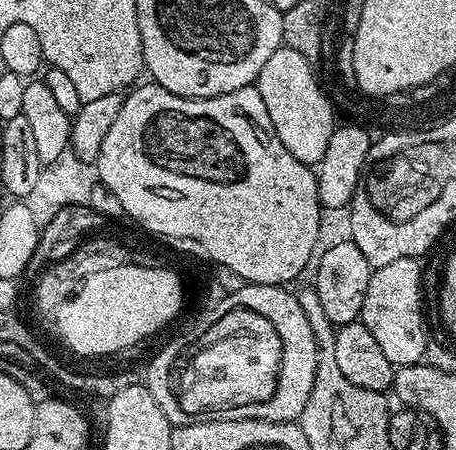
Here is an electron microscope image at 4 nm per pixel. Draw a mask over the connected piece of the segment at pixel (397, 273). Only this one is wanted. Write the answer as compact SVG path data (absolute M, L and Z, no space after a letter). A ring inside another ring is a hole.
M419 258L393 260L384 266L376 266L369 276L369 288L365 288L365 300L361 304L358 321L362 322L373 340L381 347L381 352L389 364L400 366L418 366L425 359L422 323L418 310L418 271Z

